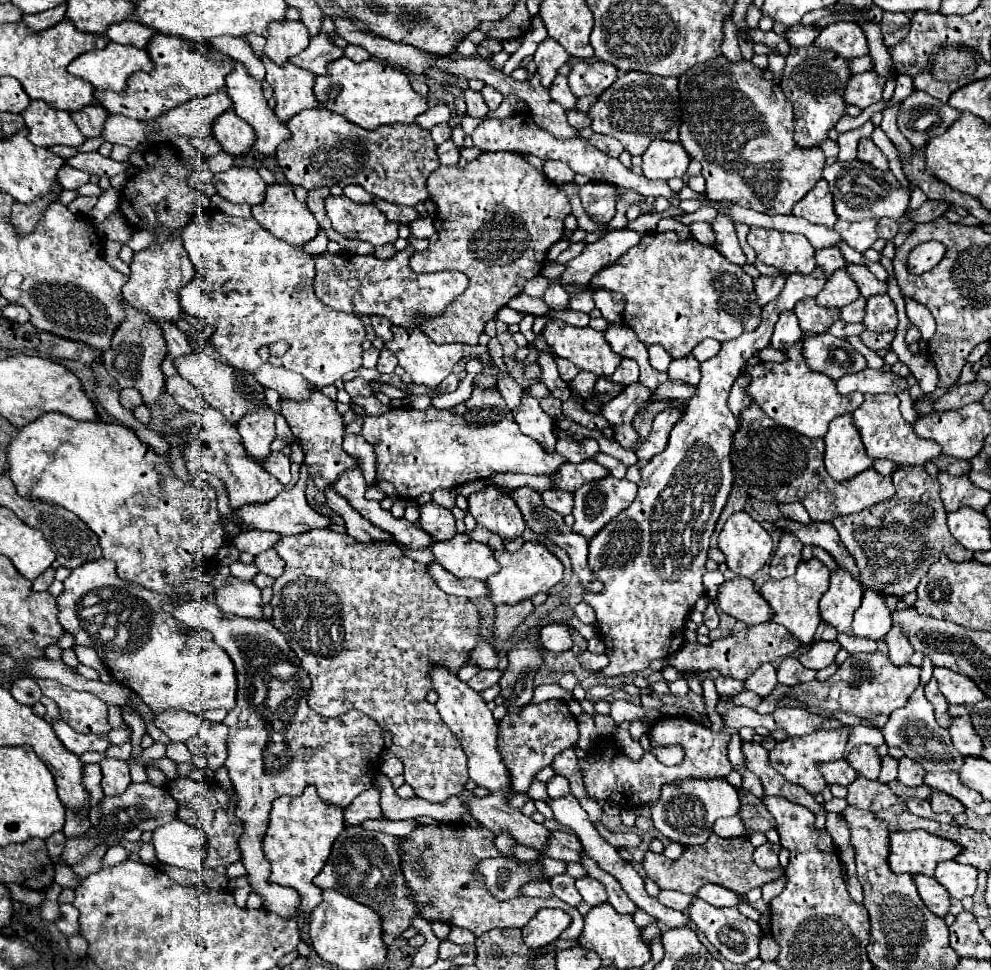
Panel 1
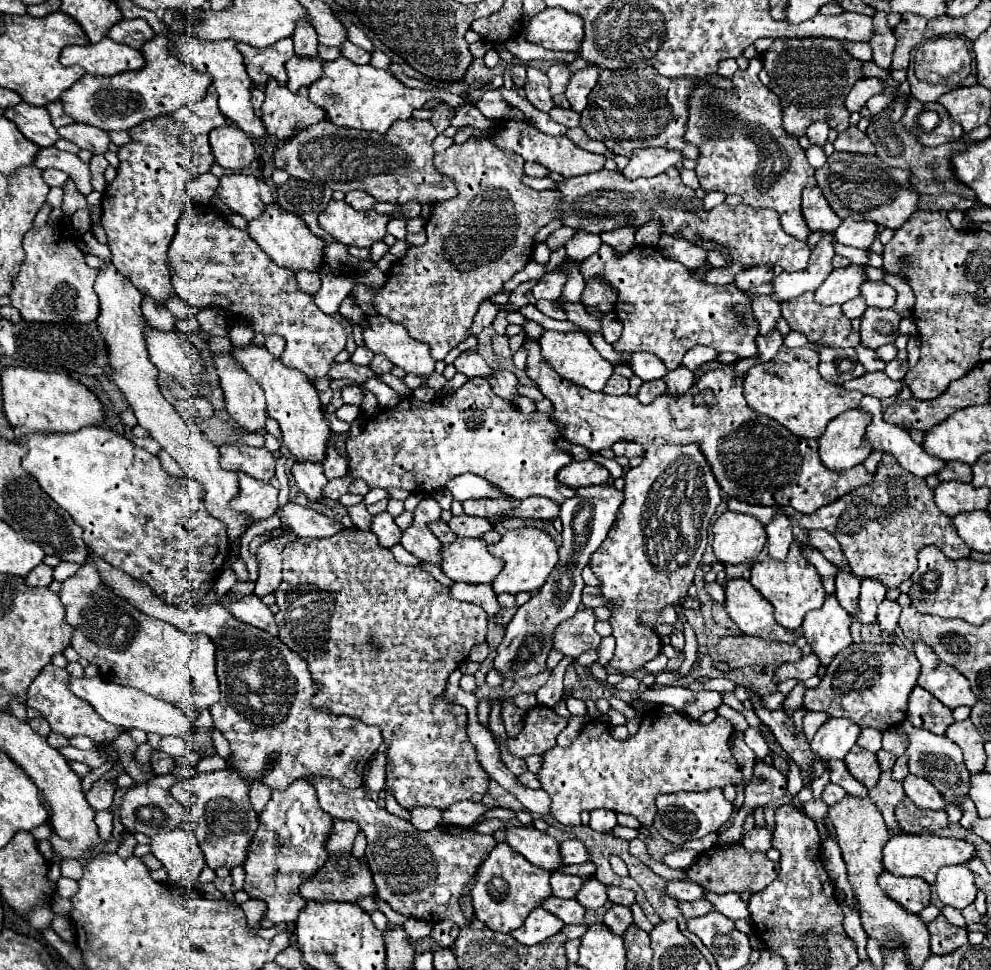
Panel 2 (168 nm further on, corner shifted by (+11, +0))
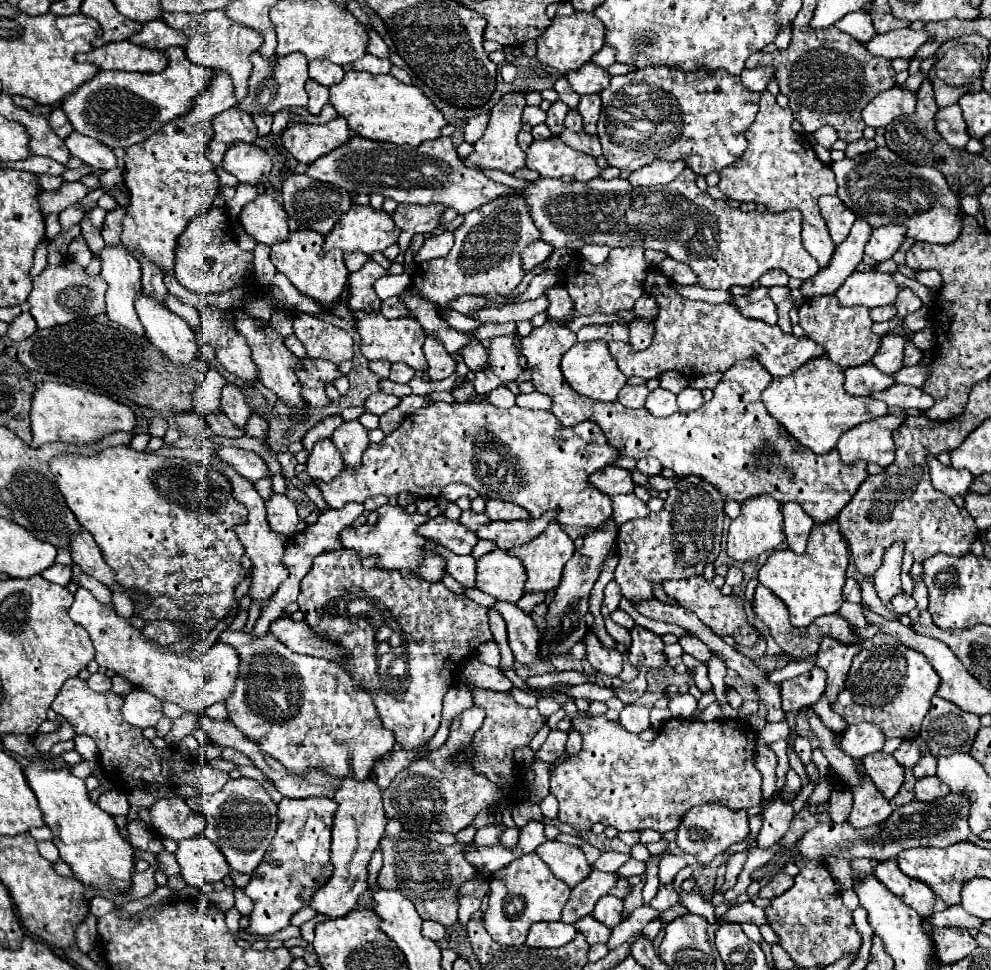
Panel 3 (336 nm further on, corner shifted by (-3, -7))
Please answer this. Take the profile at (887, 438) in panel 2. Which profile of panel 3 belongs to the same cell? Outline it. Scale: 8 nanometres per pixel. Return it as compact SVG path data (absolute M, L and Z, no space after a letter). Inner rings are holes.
M928 456L928 466L930 466L930 478L932 484L938 492L954 498L954 496L966 496L970 492L970 484L974 476L968 470L956 470L948 468L938 462L938 458Z

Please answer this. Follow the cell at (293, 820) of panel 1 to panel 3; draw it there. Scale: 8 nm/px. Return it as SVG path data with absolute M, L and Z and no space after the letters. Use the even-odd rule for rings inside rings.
M326 796L292 800L284 798L278 804L278 832L260 862L252 872L244 894L252 900L248 934L272 936L290 924L290 918L312 902L314 892L332 876L330 860L330 830L334 822L336 802Z

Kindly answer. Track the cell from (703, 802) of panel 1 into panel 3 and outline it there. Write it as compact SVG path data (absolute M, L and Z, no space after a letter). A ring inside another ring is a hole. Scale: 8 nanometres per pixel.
M704 804L696 806L682 818L682 824L676 834L676 844L696 856L700 864L710 864L718 854L722 854L730 844L742 842L748 836L748 814L744 810L732 812L720 804Z

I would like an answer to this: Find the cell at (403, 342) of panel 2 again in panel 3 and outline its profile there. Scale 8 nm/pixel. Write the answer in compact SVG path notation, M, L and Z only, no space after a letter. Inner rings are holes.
M354 312L356 318L356 332L360 334L360 352L366 360L390 360L390 362L404 362L414 370L426 370L426 358L422 352L424 344L424 330L416 318L400 318L388 320L382 312Z

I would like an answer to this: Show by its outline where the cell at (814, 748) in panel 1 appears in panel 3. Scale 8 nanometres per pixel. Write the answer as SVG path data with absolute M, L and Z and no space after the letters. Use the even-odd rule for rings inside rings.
M862 722L862 724L848 726L844 730L840 748L842 748L844 754L848 754L856 760L862 760L868 754L882 750L884 740L886 740L886 736L880 734L880 728L876 728L876 724Z

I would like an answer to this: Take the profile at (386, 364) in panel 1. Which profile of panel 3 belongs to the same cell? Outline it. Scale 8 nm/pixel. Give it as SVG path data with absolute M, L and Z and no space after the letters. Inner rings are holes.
M392 364L392 370L390 370L390 380L392 382L400 382L400 384L408 384L410 382L410 378L414 376L414 368L410 368L408 364Z

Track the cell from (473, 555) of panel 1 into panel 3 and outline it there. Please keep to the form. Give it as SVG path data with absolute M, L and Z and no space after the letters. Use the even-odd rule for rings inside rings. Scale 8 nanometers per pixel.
M492 550L490 554L482 556L476 566L476 582L482 592L504 602L518 602L526 594L524 566L518 558L510 556L508 552Z

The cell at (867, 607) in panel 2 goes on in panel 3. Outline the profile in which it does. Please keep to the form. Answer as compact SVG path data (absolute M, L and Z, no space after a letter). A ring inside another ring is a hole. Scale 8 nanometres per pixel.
M904 542L892 544L884 552L884 560L880 564L880 570L872 574L874 588L882 602L890 602L900 590L900 566L902 566L902 554L904 554Z

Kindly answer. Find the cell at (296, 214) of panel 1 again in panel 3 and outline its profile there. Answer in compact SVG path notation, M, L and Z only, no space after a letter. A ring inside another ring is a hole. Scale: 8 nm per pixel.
M296 230L290 232L288 240L274 244L270 250L270 260L276 266L278 272L282 272L298 292L318 302L326 312L332 312L332 308L342 300L342 292L348 282L348 270L344 266L342 252L336 250L324 250L324 236L314 230Z

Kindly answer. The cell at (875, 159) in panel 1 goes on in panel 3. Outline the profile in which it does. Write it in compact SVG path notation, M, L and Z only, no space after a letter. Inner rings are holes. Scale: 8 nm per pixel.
M860 138L860 140L856 140L856 142L848 142L848 146L846 146L844 154L846 154L848 158L854 158L854 156L858 156L858 154L870 152L872 148L876 148L876 142L874 142L874 140L866 140L866 138Z

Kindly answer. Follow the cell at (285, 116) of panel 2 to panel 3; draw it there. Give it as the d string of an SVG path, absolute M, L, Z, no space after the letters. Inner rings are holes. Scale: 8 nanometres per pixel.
M338 116L328 124L290 124L282 134L284 148L304 164L332 152L350 138L348 122Z

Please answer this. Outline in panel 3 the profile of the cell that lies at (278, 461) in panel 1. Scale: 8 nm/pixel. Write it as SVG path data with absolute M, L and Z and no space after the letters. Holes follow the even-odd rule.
M222 446L222 448L216 450L216 454L224 462L228 462L240 476L244 476L244 478L248 478L252 482L256 482L256 480L260 480L262 476L268 474L268 466L254 452L240 450L240 448L234 448L234 446Z

